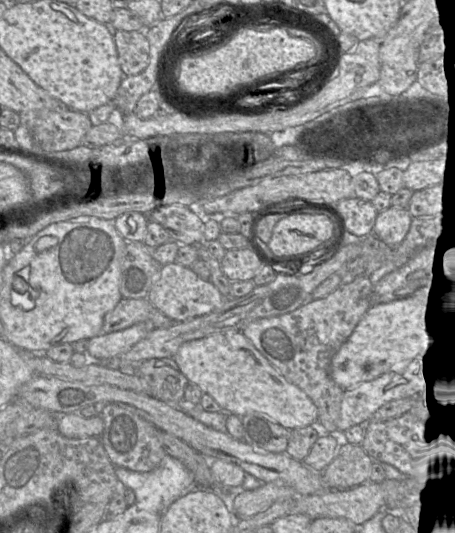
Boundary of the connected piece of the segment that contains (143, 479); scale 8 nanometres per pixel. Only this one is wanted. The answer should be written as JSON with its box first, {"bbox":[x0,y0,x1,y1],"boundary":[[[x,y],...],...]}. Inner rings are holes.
{"bbox":[116,453,194,517],"boundary":[[[167,453],[160,464],[149,472],[116,466],[116,476],[122,486],[134,491],[137,508],[160,517],[194,482],[193,474],[185,465]]]}

